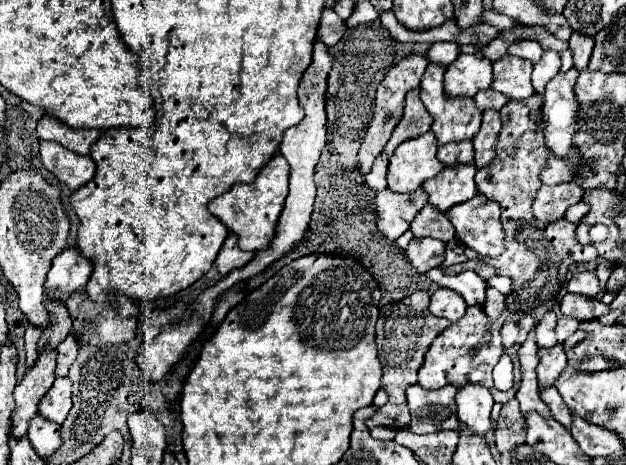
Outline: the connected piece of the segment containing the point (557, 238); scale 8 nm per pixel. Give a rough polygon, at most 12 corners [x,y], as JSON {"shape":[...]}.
{"shape":[[543,96],[509,100],[497,158],[475,174],[501,206],[507,306],[553,310],[569,264],[597,250],[531,212],[551,158]]}

